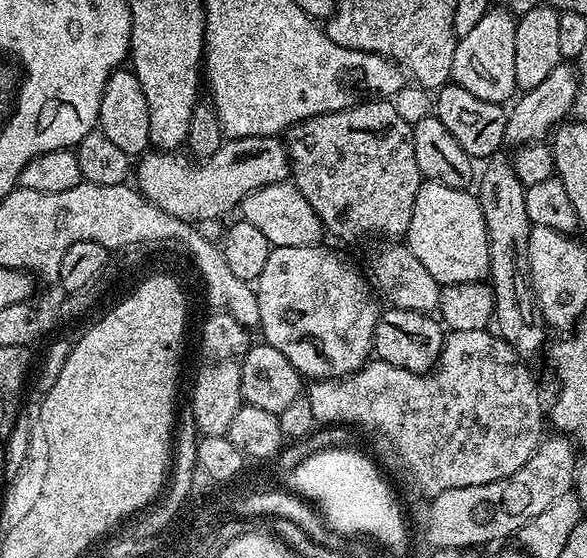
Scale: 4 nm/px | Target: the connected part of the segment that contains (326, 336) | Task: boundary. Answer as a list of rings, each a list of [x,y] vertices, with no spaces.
[[[279,246],[272,248],[264,265],[263,273],[260,274],[255,290],[257,292],[257,300],[260,307],[260,330],[263,329],[264,340],[278,349],[293,365],[300,374],[307,379],[320,381],[323,379],[340,379],[348,375],[352,375],[361,367],[364,367],[370,360],[373,353],[373,337],[374,329],[377,327],[377,320],[380,318],[380,308],[377,307],[376,296],[373,294],[370,282],[369,285],[364,277],[349,263],[342,259],[333,251],[323,249],[324,246]]]

